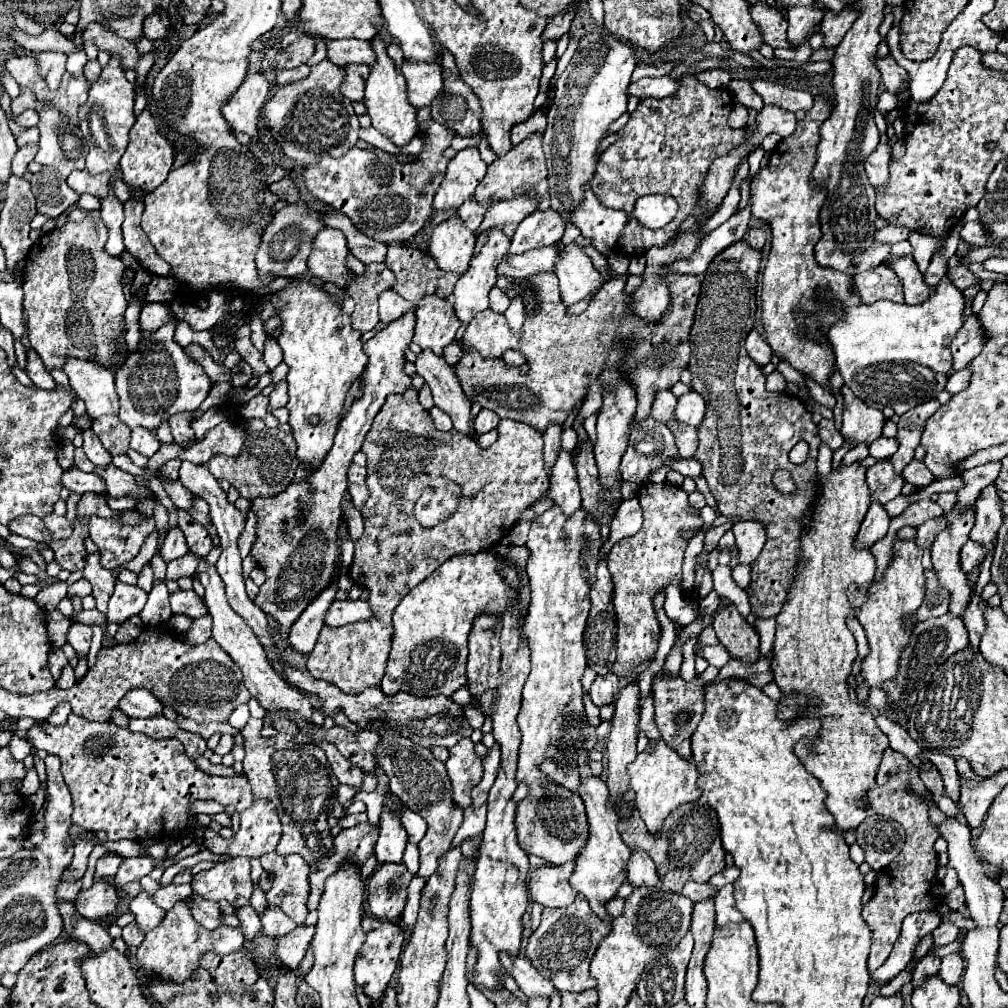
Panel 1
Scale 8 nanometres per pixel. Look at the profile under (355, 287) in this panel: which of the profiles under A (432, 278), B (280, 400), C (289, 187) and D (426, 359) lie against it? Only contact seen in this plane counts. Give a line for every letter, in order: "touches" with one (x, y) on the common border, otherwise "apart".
A: touches (392, 273)
B: apart
C: apart
D: apart

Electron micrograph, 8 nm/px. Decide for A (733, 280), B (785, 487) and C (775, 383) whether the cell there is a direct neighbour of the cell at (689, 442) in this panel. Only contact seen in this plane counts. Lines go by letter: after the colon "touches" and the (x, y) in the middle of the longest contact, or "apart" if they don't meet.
A: touches (697, 444)
B: apart
C: apart

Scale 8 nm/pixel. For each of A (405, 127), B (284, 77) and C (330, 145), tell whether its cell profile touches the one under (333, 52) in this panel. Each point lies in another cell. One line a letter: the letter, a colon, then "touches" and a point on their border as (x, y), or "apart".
A: touches (374, 53)
B: apart
C: touches (334, 63)

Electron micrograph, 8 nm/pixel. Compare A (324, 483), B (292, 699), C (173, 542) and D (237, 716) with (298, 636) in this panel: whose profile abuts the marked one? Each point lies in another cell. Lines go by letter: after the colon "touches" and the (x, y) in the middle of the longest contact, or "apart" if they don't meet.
A: touches (307, 606)
B: apart
C: apart
D: apart

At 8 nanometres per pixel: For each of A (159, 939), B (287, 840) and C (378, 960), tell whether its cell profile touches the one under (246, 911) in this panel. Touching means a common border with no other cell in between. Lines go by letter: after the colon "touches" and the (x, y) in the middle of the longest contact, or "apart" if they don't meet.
A: touches (242, 933)
B: apart
C: apart

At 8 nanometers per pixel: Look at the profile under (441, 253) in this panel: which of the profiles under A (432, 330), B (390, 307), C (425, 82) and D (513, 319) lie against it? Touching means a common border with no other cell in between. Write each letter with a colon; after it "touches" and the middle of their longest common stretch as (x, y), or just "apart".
A: apart
B: apart
C: apart
D: apart

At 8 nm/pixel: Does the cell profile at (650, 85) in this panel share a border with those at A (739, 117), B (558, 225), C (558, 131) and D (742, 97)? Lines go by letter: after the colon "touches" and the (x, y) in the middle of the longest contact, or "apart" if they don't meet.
A: apart
B: apart
C: touches (626, 90)
D: apart

